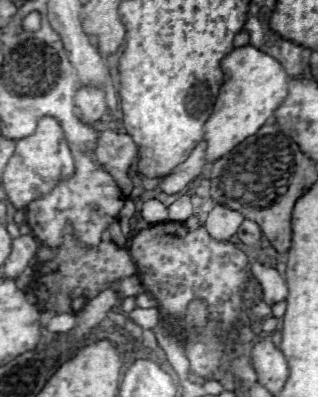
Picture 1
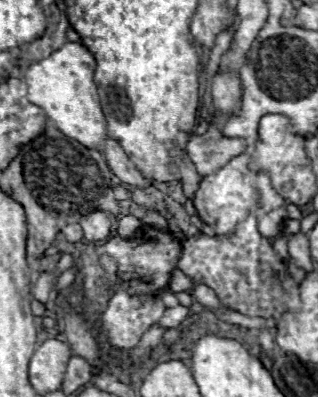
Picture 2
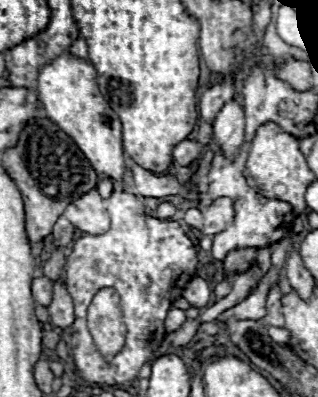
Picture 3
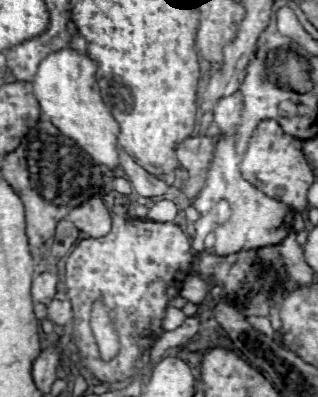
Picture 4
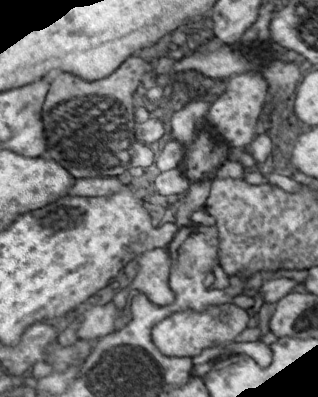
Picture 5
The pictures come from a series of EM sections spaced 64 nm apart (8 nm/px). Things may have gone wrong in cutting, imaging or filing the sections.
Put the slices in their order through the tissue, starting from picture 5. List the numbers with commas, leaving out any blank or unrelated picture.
5, 2, 1, 4, 3

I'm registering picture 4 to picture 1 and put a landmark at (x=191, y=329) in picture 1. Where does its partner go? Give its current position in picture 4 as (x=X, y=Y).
(x=126, y=329)

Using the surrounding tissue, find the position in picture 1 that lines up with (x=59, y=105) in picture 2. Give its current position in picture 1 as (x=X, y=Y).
(x=258, y=105)

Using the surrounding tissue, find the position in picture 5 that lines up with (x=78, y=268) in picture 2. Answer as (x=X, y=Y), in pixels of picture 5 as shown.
(x=170, y=93)

